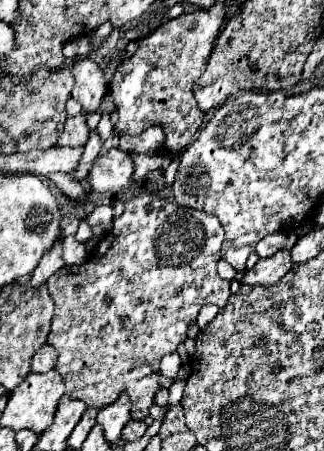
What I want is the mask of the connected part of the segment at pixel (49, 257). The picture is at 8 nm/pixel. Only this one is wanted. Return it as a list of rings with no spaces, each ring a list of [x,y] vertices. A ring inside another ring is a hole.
[[[56,241],[54,249],[52,249],[52,251],[46,251],[46,253],[44,253],[44,257],[42,257],[42,261],[38,263],[38,269],[34,271],[32,281],[30,281],[36,291],[39,290],[40,285],[42,285],[42,283],[44,283],[44,281],[54,273],[54,271],[58,271],[60,267],[64,267],[64,259],[62,259],[62,245],[60,245],[60,243],[62,243],[62,241]]]

